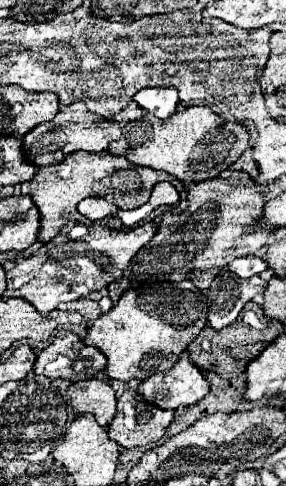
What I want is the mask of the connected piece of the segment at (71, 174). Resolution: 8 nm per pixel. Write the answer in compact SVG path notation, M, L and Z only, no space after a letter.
M77 150L77 152L67 154L63 162L39 168L37 176L31 182L23 182L21 184L21 194L29 194L35 200L35 206L41 212L39 240L49 242L69 222L83 222L83 224L87 224L87 218L79 216L79 212L77 212L79 200L83 200L87 196L103 196L107 202L113 202L115 206L119 206L123 210L129 210L129 208L145 204L149 200L149 194L151 194L153 186L157 182L163 182L163 180L173 182L177 186L177 192L181 196L179 204L181 204L181 208L185 208L187 206L185 184L181 180L175 180L175 176L171 176L167 172L157 172L153 168L135 166L127 158L115 156L109 150L103 150L103 152Z

